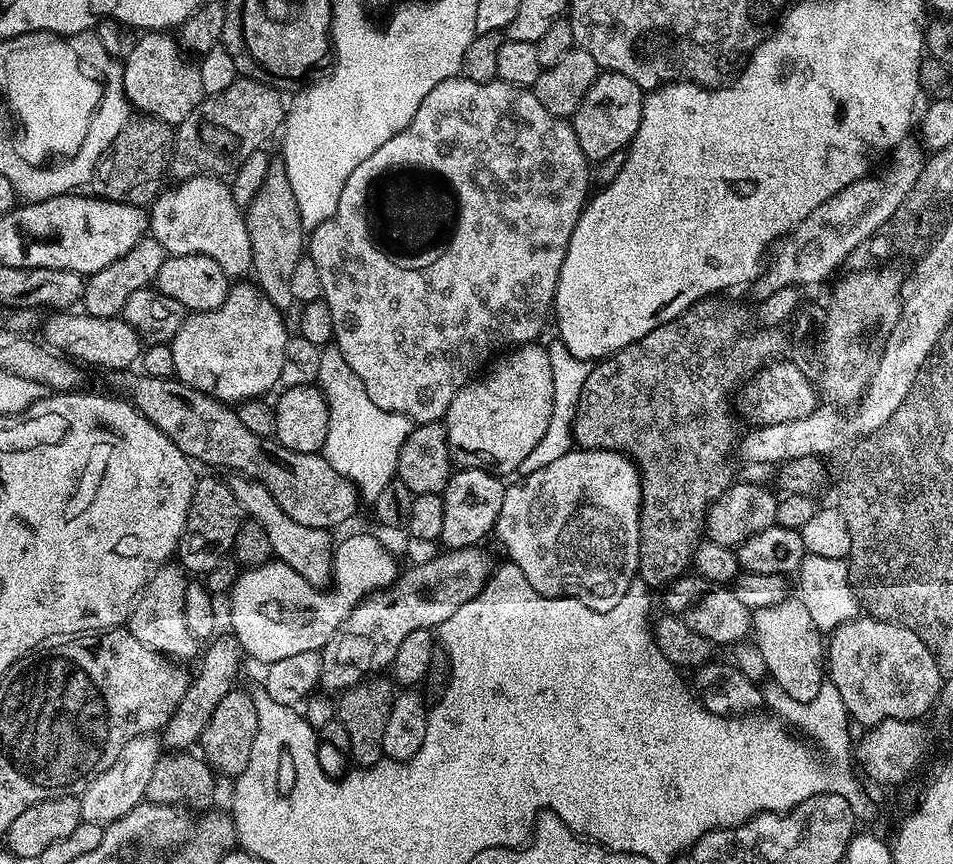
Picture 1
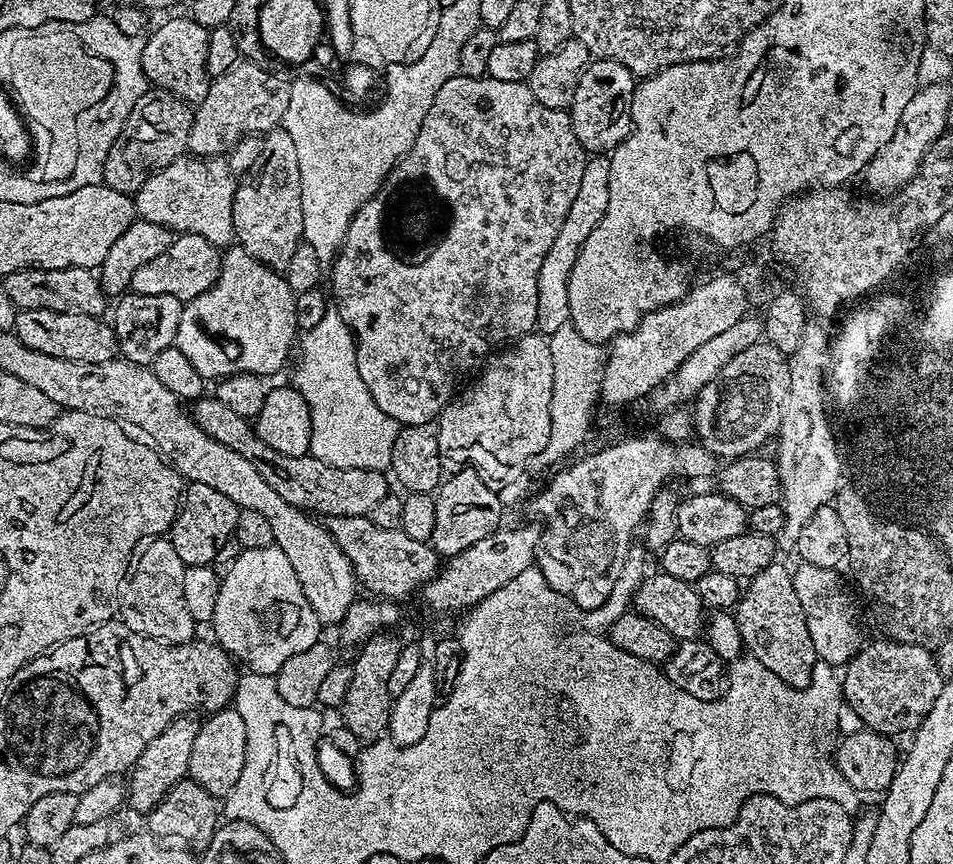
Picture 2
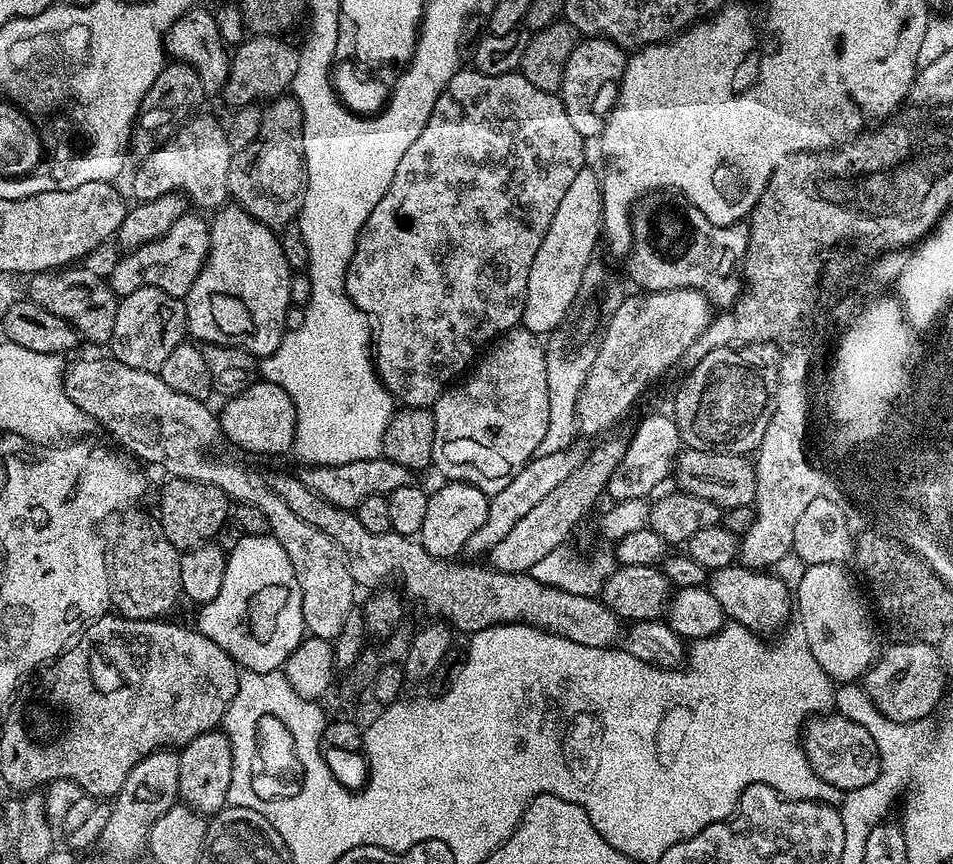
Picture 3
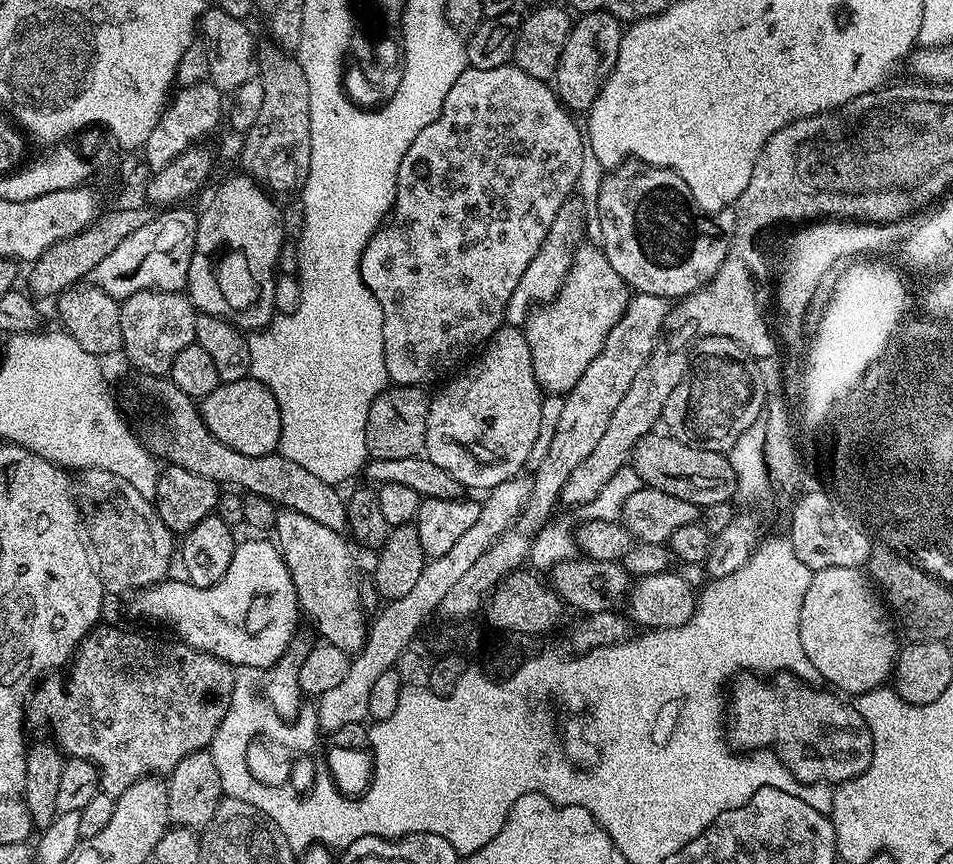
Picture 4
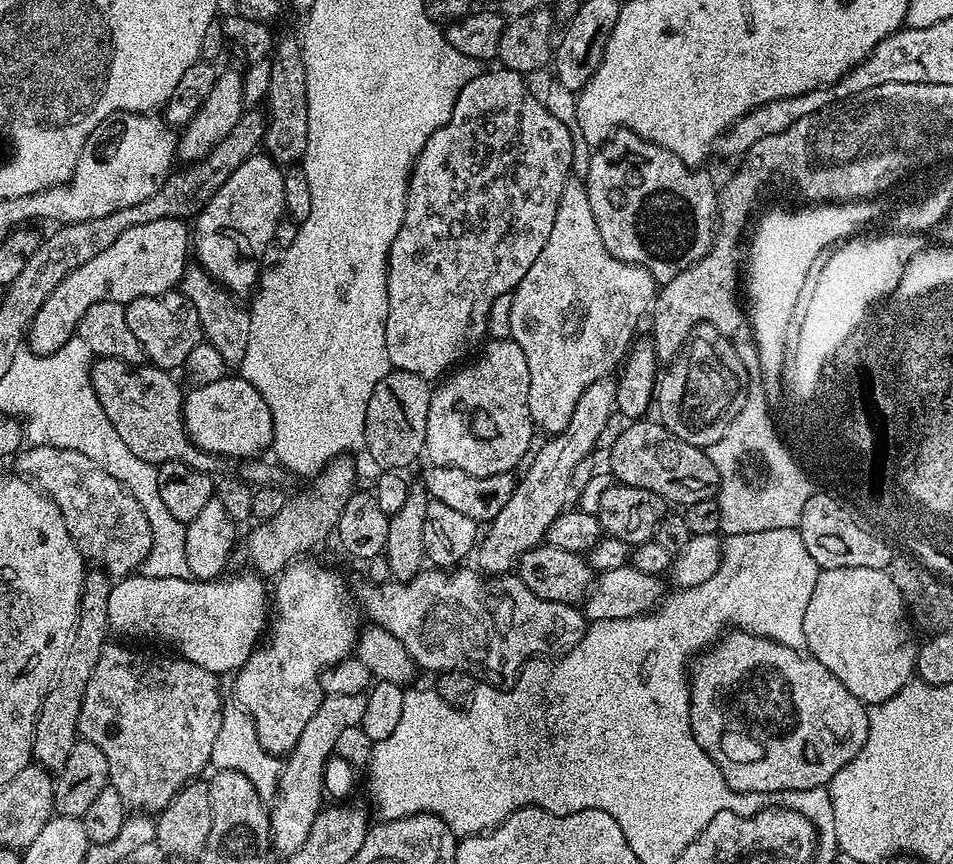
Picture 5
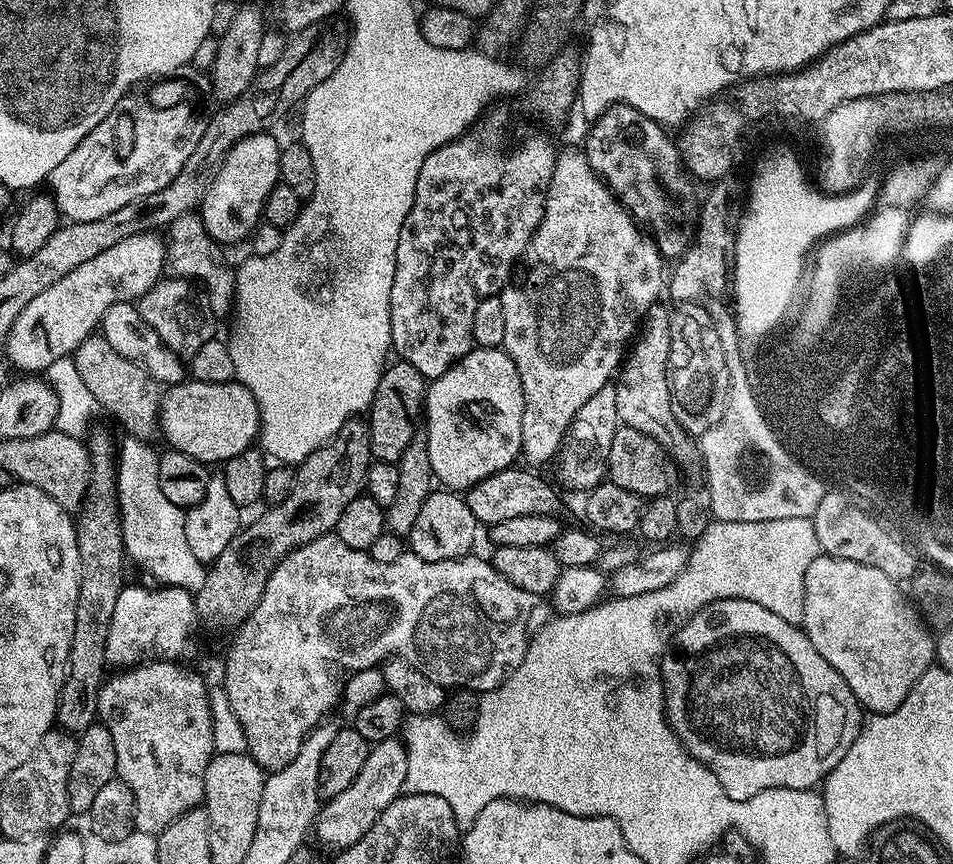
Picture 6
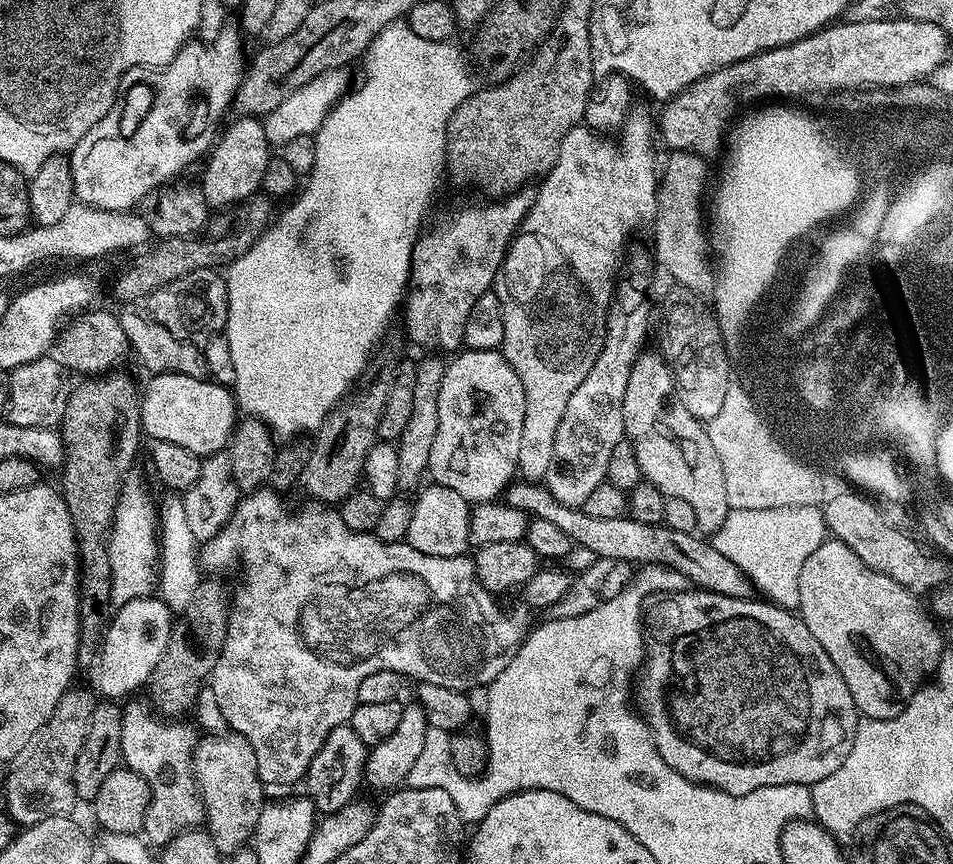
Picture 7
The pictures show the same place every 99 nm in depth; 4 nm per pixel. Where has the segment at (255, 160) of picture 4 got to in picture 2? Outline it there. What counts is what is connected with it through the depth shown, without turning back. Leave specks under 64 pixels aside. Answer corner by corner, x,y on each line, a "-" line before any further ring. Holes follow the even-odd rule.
283,126
271,128
263,133
262,154
258,154
258,162
244,176
239,177
234,194
234,230
239,247
247,250
254,258
268,268
282,270
290,262
297,244
304,238
302,222
302,174
298,166
298,149
294,147
294,138
290,138

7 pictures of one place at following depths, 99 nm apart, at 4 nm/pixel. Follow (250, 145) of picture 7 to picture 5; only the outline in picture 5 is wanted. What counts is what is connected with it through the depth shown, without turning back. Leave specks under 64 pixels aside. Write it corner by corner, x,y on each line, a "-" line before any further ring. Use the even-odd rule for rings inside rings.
254,154
222,182
222,190
195,217
190,240
199,267
205,268
229,292
251,293
257,287
264,255
274,244
274,230
284,211
284,168
267,154

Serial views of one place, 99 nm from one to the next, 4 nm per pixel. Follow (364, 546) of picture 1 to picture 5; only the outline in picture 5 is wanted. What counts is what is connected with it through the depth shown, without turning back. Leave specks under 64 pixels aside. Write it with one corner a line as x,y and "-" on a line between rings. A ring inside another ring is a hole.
133,574
117,579
110,590
110,618
108,619
109,629
120,636
137,636
138,639
144,640
161,640
164,644
169,644
169,649
175,650
184,659
202,666
206,670
217,674
235,673
250,658
250,654
261,643
266,629
270,624
270,592
264,589
265,581
259,575
252,576
232,576
227,578
217,578
214,580
197,580
195,578
150,578
143,574

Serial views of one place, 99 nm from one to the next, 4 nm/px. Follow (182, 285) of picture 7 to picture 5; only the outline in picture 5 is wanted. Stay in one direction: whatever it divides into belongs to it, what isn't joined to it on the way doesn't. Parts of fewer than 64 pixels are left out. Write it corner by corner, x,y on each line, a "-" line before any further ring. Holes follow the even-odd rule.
179,290
134,298
124,305
124,313
126,326
130,326
134,338
138,338
147,363
157,368
183,369
190,350
194,350
194,346
204,340
204,331
198,322
198,310
194,310
194,302
190,302
190,298
186,298

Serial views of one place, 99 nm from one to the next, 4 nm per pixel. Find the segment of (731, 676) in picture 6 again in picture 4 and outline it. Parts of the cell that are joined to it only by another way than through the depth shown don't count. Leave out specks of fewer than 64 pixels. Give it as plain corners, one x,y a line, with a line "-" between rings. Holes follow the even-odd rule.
744,674
731,685
730,712
731,715
732,712
736,715
736,721
733,724
731,721
726,736
733,745
736,743
740,748
776,747
784,759
781,760
783,767
789,768
801,784
837,786
866,771
872,761
872,735
864,719
856,715
855,711
849,710
849,701
847,704
846,701
839,700
844,698
832,690
827,690
820,696
819,690
814,688
816,686
809,686
791,674
777,675
773,684
767,684
764,680
767,679
756,674

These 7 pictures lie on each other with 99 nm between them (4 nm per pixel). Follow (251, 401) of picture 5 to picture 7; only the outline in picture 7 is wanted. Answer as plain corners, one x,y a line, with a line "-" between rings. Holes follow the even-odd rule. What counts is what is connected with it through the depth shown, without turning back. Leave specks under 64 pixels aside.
158,372
151,379
152,381
145,388
142,388
142,395
138,400
140,426
143,435
149,441
174,442
177,446
183,446
186,450
190,450
190,454
201,458
212,456
215,452
222,452
227,449
228,441
232,439
232,432
238,423
236,397
231,387
217,384
211,378
199,380
198,378
190,378
186,374

